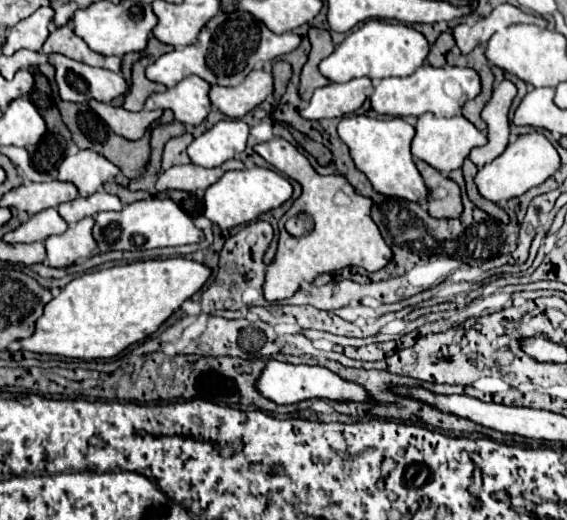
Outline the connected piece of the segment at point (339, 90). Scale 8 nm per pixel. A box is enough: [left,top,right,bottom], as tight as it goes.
[300,77,370,119]

